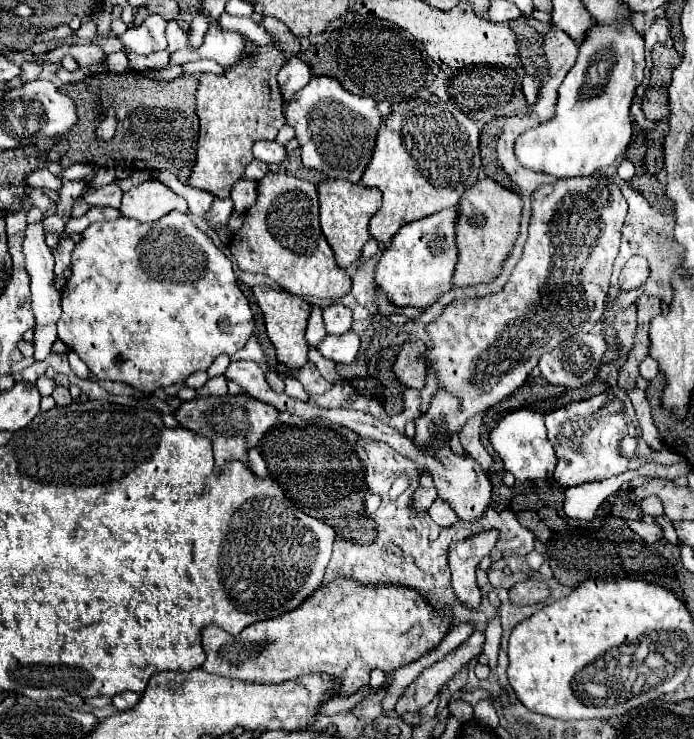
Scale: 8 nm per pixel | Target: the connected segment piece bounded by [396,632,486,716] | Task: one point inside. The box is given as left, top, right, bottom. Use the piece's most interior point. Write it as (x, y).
(429, 683)

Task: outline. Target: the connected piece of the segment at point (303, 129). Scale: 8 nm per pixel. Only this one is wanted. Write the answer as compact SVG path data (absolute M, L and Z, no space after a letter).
M314 76L288 102L286 120L288 120L290 126L296 128L296 138L300 142L304 166L320 170L320 172L328 174L330 178L342 178L342 180L348 180L348 182L360 182L360 178L362 178L362 174L364 174L364 170L366 170L366 166L368 166L368 162L372 158L372 146L376 144L376 130L382 126L386 116L382 116L380 110L376 108L376 100L364 98L364 96L356 96L356 94L348 94L340 86L340 82L336 82L336 78Z

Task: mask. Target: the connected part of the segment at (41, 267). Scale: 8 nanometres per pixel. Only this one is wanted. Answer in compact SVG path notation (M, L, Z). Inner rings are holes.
M42 222L38 224L30 224L26 228L26 238L24 238L24 256L26 256L26 268L28 274L32 278L32 310L34 310L34 318L36 318L36 326L34 326L34 360L42 362L48 358L48 354L52 352L52 344L58 340L56 336L56 322L60 318L60 292L54 288L54 258L50 248L44 242L44 230L42 230Z

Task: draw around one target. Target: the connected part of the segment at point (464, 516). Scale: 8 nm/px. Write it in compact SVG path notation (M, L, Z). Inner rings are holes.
M606 176L556 180L556 182L540 186L532 194L530 236L528 236L528 242L524 246L522 260L514 268L512 278L504 286L504 290L498 294L492 294L492 296L484 296L484 298L468 298L464 302L452 302L450 306L446 306L444 314L428 326L428 334L432 336L434 348L428 350L426 356L428 356L428 362L434 364L442 388L432 398L428 412L416 420L416 438L414 440L406 438L404 434L382 424L378 418L374 418L366 412L346 410L346 408L326 410L326 408L316 406L320 410L320 414L316 414L316 408L312 404L290 398L288 394L276 394L268 386L268 382L264 378L264 370L260 368L258 362L252 362L252 360L230 362L224 376L228 380L238 382L246 394L250 394L266 404L276 406L280 412L288 410L290 414L300 416L300 418L316 418L318 416L320 420L328 420L332 424L340 424L340 426L354 430L360 438L370 438L370 440L380 440L380 442L390 444L394 450L398 450L406 458L410 458L416 464L426 466L430 470L434 486L438 490L438 496L444 498L452 506L452 510L456 512L456 516L460 520L476 522L484 516L484 512L490 506L492 486L490 486L488 476L484 474L484 470L480 468L480 464L476 460L460 458L450 450L450 436L458 434L462 424L470 416L474 416L482 410L488 410L490 406L504 400L506 396L510 396L516 388L520 388L524 384L524 380L530 374L530 344L562 342L572 334L590 332L602 320L604 300L606 300L606 292L610 286L612 264L618 256L620 230L622 230L622 224L626 218L626 210L628 210L628 204L626 204L620 188L616 186L616 182L612 178L606 178ZM420 446L424 446L428 452L422 452Z

